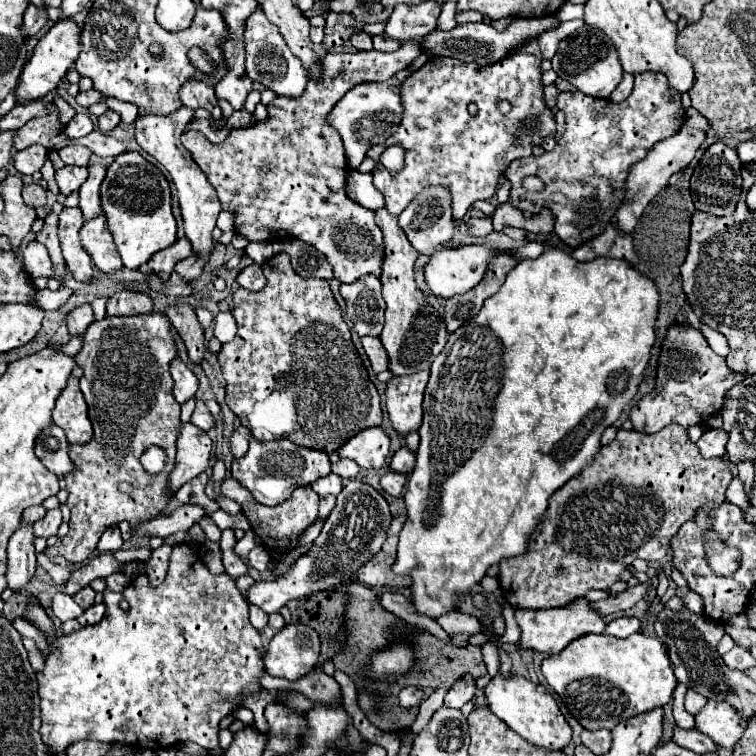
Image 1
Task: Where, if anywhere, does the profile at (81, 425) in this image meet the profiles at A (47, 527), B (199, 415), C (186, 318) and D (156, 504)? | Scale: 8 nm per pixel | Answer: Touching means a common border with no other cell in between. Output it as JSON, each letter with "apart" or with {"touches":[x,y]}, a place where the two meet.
{"A":"apart","B":"apart","C":"apart","D":{"touches":[88,416]}}

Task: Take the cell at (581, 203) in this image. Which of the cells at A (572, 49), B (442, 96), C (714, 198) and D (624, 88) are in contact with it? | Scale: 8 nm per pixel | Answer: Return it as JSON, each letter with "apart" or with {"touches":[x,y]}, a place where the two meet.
{"A":{"touches":[592,95]},"B":{"touches":[514,160]},"C":"apart","D":{"touches":[625,97]}}

